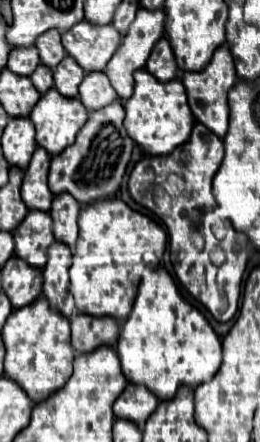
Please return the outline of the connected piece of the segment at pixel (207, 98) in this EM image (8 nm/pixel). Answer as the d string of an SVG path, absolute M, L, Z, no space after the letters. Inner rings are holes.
M223 44L215 50L211 62L207 64L205 70L201 72L185 72L183 74L183 84L187 88L187 96L189 96L189 106L193 116L205 124L211 132L215 132L219 138L225 136L227 132L227 120L229 120L229 106L227 106L227 92L229 88L237 82L237 74L235 74L235 64L233 64L233 56L229 52L229 48Z

